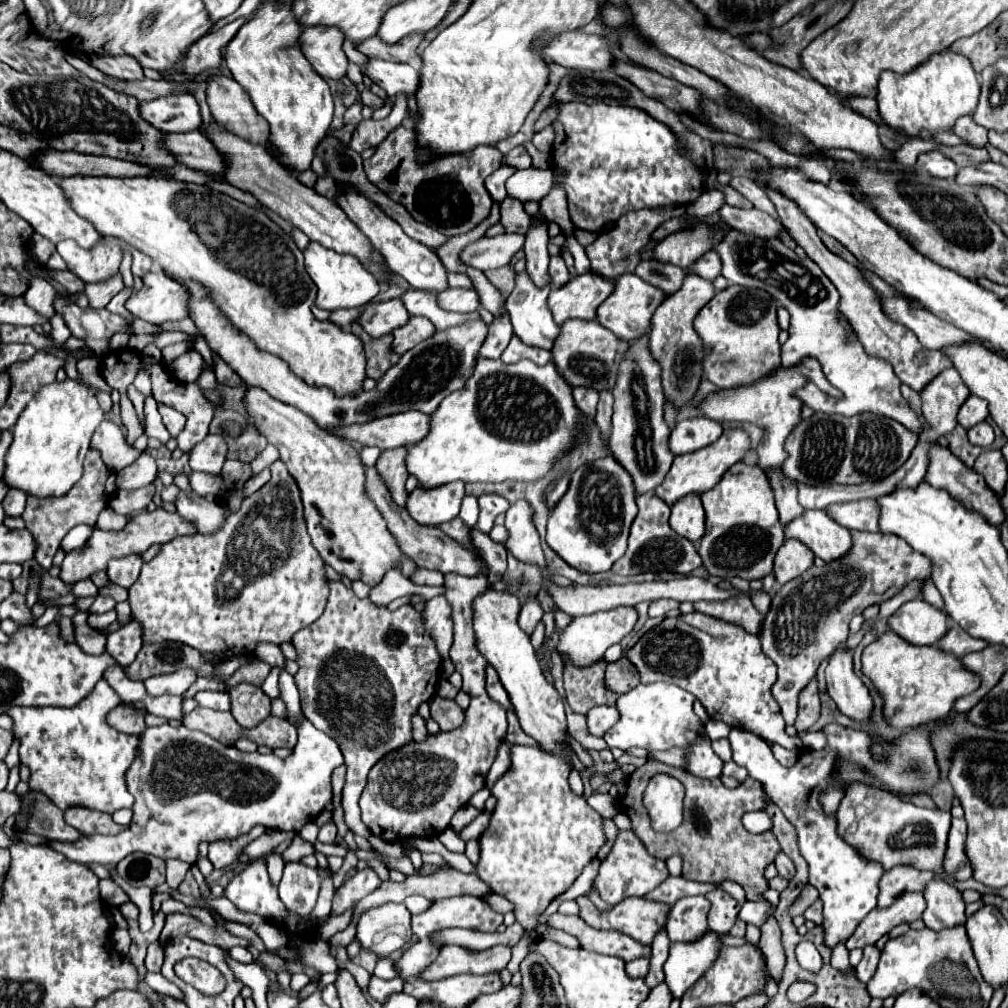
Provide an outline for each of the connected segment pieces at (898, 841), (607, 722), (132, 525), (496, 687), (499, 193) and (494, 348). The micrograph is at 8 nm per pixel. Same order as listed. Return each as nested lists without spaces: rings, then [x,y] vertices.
[[[858,783],[844,793],[844,799],[836,813],[842,837],[858,845],[858,849],[862,849],[862,855],[882,861],[884,869],[908,863],[914,865],[916,869],[928,869],[948,883],[956,881],[954,875],[944,869],[944,855],[950,831],[948,811],[916,807],[908,801],[900,801],[900,797],[884,789]]]
[[[594,707],[590,713],[588,713],[588,729],[592,731],[592,735],[596,737],[604,737],[604,733],[608,729],[612,729],[618,721],[620,721],[620,713],[616,707]]]
[[[156,509],[152,513],[138,513],[132,519],[128,519],[126,527],[120,531],[94,529],[92,537],[86,541],[86,545],[82,549],[72,549],[66,553],[66,557],[62,561],[60,577],[66,583],[82,581],[82,579],[92,577],[98,571],[106,571],[106,565],[110,559],[120,559],[130,553],[144,553],[154,543],[166,543],[178,535],[192,535],[192,533],[196,533],[194,525],[186,525],[186,521],[182,521],[182,517],[178,517],[178,513],[168,513],[164,509]]]
[[[492,667],[486,669],[486,691],[488,691],[490,699],[494,699],[496,703],[500,703],[500,705],[504,705],[506,709],[510,709],[508,693],[506,693],[506,689],[502,687],[502,683],[498,681],[498,673],[494,673]]]
[[[500,165],[490,177],[486,177],[486,189],[494,201],[502,201],[506,197],[504,183],[514,171],[516,171],[516,167],[512,167],[512,165]]]
[[[504,311],[502,315],[494,317],[494,321],[488,325],[488,337],[480,349],[482,357],[490,357],[490,359],[500,359],[502,351],[506,349],[506,345],[510,343],[512,337],[512,325],[510,325],[510,315]]]

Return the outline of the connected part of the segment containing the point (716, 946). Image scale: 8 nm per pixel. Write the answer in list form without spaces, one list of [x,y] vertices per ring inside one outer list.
[[[706,931],[702,937],[690,943],[672,943],[668,959],[664,963],[666,983],[674,997],[682,997],[718,959],[722,939],[714,931]]]

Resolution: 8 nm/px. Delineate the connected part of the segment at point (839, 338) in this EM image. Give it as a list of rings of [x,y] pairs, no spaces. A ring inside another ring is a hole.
[[[732,229],[722,243],[718,243],[714,247],[714,251],[720,253],[722,257],[722,275],[736,285],[742,287],[758,287],[758,289],[766,289],[774,299],[780,301],[780,305],[784,305],[790,313],[790,337],[788,341],[782,345],[782,365],[790,367],[790,365],[798,365],[804,357],[816,357],[824,369],[826,379],[842,391],[842,397],[830,397],[826,393],[822,393],[816,385],[806,385],[804,389],[798,391],[798,397],[804,401],[804,405],[812,407],[814,411],[822,411],[822,413],[840,413],[844,417],[854,417],[860,415],[864,411],[876,413],[876,415],[884,415],[890,419],[900,421],[904,427],[908,427],[914,433],[922,431],[922,425],[916,417],[916,413],[908,407],[906,399],[900,395],[900,379],[894,375],[894,369],[888,361],[882,361],[878,357],[870,357],[864,349],[862,343],[858,341],[848,341],[848,333],[842,329],[842,325],[838,323],[838,289],[834,289],[834,283],[822,273],[822,269],[812,261],[812,259],[800,259],[792,249],[788,249],[780,239],[760,239],[754,235],[746,235],[746,233],[738,233],[736,229]]]

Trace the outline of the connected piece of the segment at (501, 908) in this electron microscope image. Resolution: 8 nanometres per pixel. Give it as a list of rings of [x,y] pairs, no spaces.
[[[484,893],[482,899],[484,899],[494,911],[498,911],[498,913],[508,913],[508,911],[512,911],[510,901],[506,901],[506,897],[502,897],[502,895],[498,895],[498,893]]]

